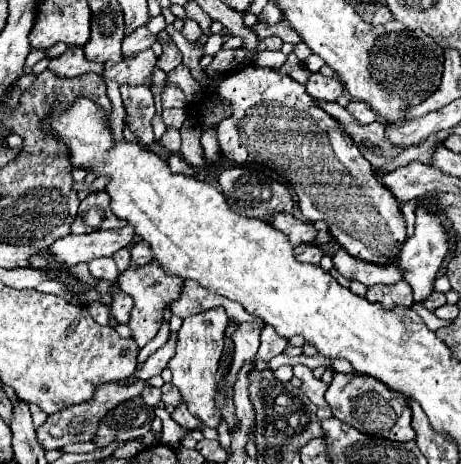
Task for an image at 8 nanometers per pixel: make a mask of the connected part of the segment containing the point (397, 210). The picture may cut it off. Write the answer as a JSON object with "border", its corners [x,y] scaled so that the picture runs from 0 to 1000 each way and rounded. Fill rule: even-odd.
{"border":[[[531,140],[514,153],[492,157],[466,200],[479,213],[497,213],[505,231],[501,252],[492,252],[471,269],[475,317],[492,343],[501,343],[505,351],[575,351],[601,373],[610,373],[644,416],[649,450],[662,476],[679,481],[688,472],[701,472],[714,485],[718,506],[757,550],[813,571],[848,571],[866,558],[883,502],[879,502],[879,472],[870,463],[870,446],[861,429],[848,420],[848,412],[839,412],[839,403],[831,403],[831,394],[818,390],[809,360],[796,351],[796,343],[787,343],[779,317],[744,282],[740,265],[727,261],[718,248],[709,248],[683,222],[683,213],[666,205],[653,179],[605,153]],[[536,248],[553,248],[553,256],[570,248],[570,282],[536,282]]]}

